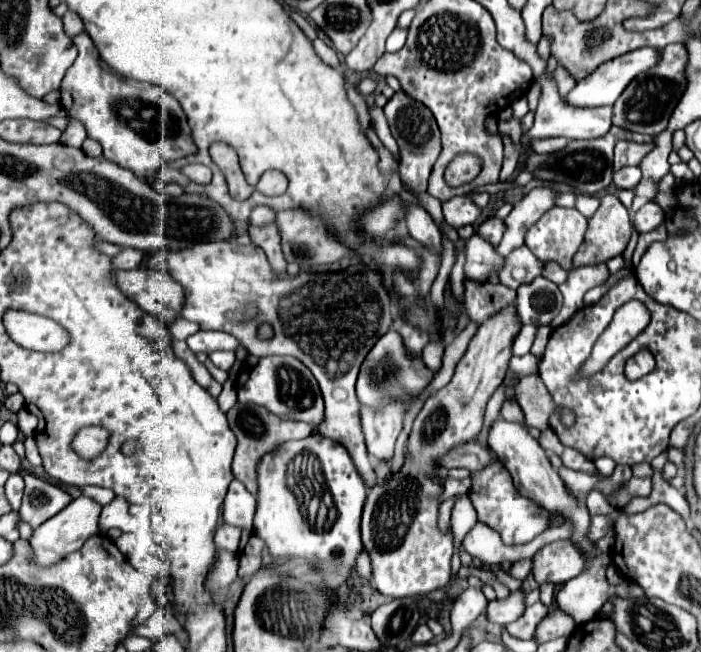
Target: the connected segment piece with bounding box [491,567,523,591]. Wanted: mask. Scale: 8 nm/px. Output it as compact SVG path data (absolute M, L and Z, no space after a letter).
M491 567L491 569L493 569L493 571L495 572L497 579L499 579L499 581L501 581L502 583L505 583L510 591L515 591L522 587L522 580L512 578L509 575L503 575L503 573L499 571L499 567Z

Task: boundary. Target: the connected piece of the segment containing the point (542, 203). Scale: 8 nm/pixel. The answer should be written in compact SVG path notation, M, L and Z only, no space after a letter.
M537 187L533 191L529 191L521 201L515 203L513 211L507 215L505 221L505 235L501 239L501 243L495 246L496 252L507 259L507 255L523 245L525 233L527 229L547 211L553 207L553 197L555 191L545 189L545 187Z

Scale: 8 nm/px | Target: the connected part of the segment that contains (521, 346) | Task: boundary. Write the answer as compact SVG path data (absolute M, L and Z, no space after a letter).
M521 325L515 341L513 341L513 355L527 355L533 339L535 339L535 325Z

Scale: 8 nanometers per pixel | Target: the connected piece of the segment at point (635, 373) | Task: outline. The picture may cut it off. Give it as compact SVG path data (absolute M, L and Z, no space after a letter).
M645 347L641 351L637 351L631 359L627 359L627 367L625 367L625 375L629 379L639 379L643 375L647 375L649 371L653 371L655 367L655 357L653 353Z

